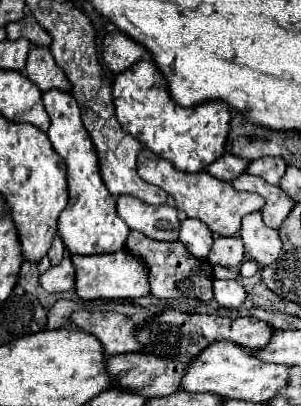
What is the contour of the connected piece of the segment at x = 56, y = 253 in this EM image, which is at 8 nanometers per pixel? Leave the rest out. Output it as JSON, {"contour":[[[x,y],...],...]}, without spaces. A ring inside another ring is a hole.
{"contour":[[[58,235],[52,241],[52,247],[48,251],[48,257],[50,257],[50,263],[52,265],[58,265],[62,261],[62,257],[64,257],[64,243],[62,243],[62,239]]]}

